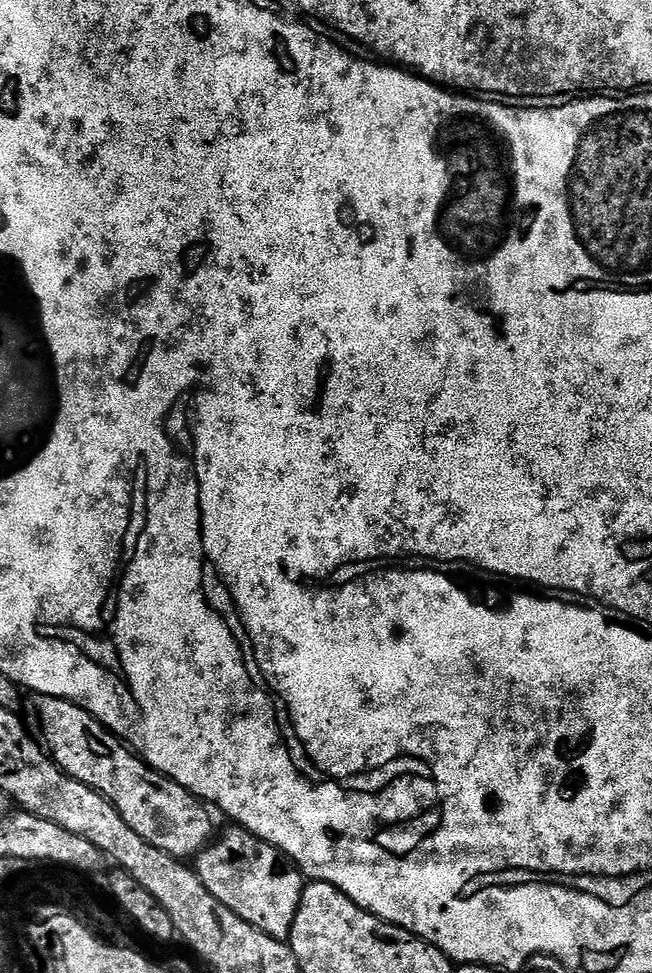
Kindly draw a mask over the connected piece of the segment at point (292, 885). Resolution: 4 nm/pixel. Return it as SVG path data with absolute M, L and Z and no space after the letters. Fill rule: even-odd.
M228 826L219 836L220 833L195 857L196 875L206 890L210 890L210 894L214 894L214 898L218 898L218 902L225 904L235 916L270 938L287 941L292 935L306 883L300 869L273 844L266 843L245 828Z

